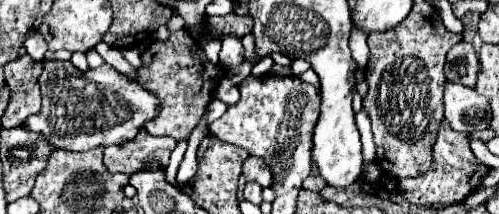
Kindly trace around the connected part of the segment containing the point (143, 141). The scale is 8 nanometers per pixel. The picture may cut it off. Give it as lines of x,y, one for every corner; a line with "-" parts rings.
142,129
132,141
106,147
104,165
110,173
126,175
136,173
136,169
166,169
174,147
176,141
172,137
154,137

